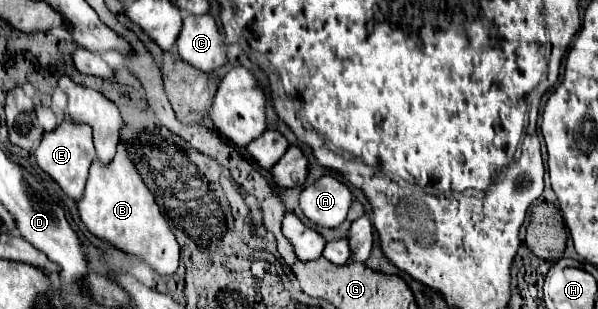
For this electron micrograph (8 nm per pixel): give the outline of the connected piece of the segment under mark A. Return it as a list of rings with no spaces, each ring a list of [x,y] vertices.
[[[330,173],[322,175],[318,181],[304,187],[300,195],[302,213],[310,221],[322,227],[340,225],[346,219],[352,201],[354,201],[354,195],[350,187],[340,177]]]

